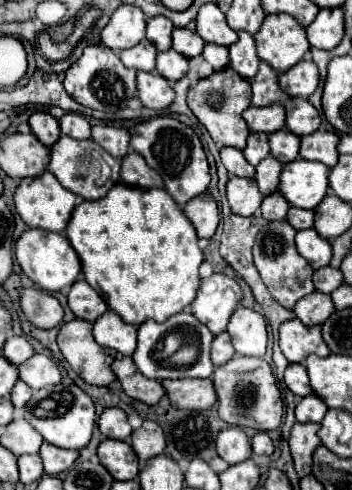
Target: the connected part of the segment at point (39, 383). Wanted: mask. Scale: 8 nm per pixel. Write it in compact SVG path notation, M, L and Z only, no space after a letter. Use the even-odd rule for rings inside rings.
M32 355L30 361L18 365L20 379L28 383L32 389L42 389L46 385L60 383L60 371L52 359L46 355Z

